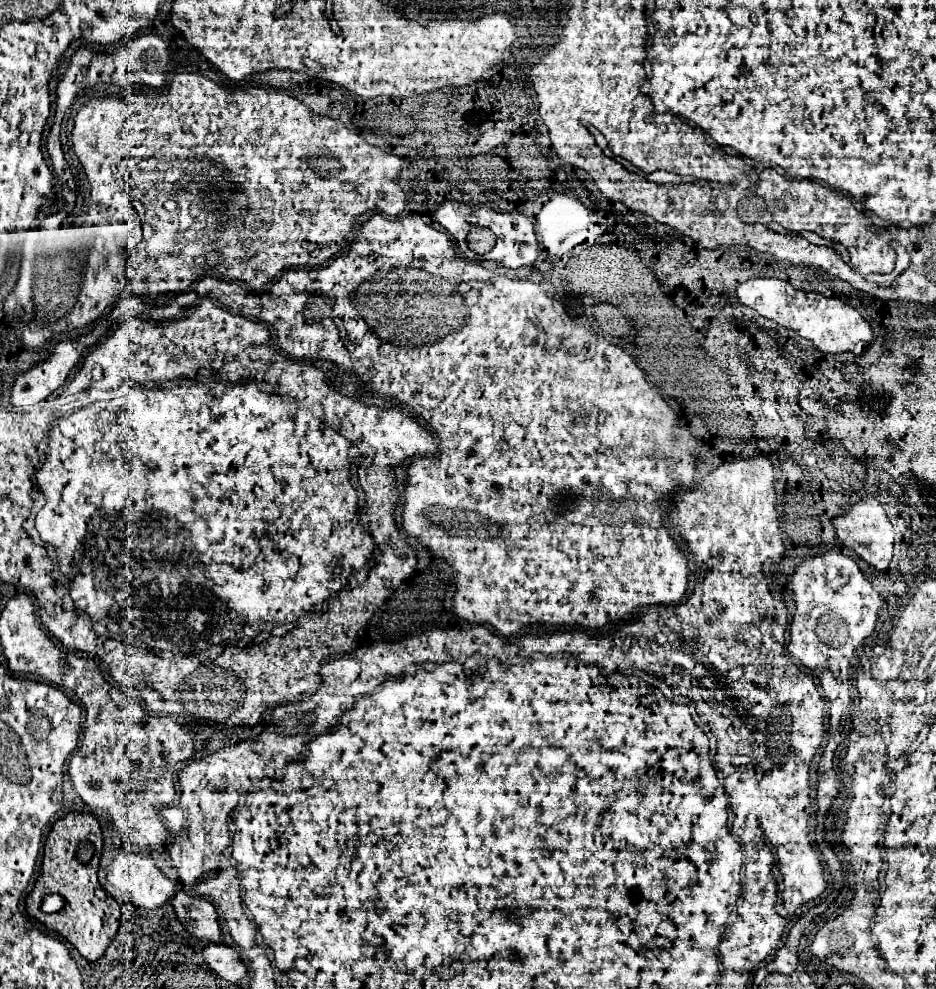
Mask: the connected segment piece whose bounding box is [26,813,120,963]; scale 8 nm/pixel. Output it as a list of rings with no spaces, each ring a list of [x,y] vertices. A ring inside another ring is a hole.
[[[68,813],[66,817],[54,823],[48,835],[48,841],[44,845],[42,875],[36,881],[32,893],[26,897],[28,915],[44,923],[48,929],[64,935],[78,949],[78,953],[90,963],[96,963],[104,957],[108,945],[112,943],[112,939],[120,929],[120,905],[112,895],[100,889],[100,883],[96,879],[100,857],[102,857],[102,831],[94,815]],[[82,841],[88,841],[94,845],[94,857],[88,863],[82,863],[76,857],[76,851],[80,849]],[[52,893],[64,899],[64,907],[58,913],[44,913],[42,901],[46,895],[52,895]]]

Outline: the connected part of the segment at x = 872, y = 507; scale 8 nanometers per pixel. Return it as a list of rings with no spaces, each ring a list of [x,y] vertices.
[[[860,501],[856,503],[846,515],[838,517],[834,521],[834,527],[836,527],[836,533],[838,533],[838,539],[850,547],[852,551],[856,551],[870,567],[876,567],[878,571],[884,571],[888,569],[888,563],[892,559],[892,551],[894,551],[894,527],[890,525],[882,505],[878,501]]]

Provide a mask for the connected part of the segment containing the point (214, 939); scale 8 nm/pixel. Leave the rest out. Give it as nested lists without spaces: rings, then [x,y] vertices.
[[[178,891],[172,899],[172,907],[176,911],[178,921],[198,939],[210,943],[222,943],[222,931],[218,927],[218,915],[212,903],[206,899],[196,899]]]

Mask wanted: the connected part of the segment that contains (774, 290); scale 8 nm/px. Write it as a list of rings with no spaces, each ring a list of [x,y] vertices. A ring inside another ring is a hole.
[[[772,277],[750,279],[738,287],[736,295],[738,295],[740,303],[748,305],[762,317],[796,331],[804,339],[810,339],[814,343],[814,347],[822,353],[852,351],[858,355],[872,341],[870,325],[862,319],[862,315],[856,309],[842,303],[840,299],[826,299],[820,293],[798,291],[790,283],[772,279]]]

